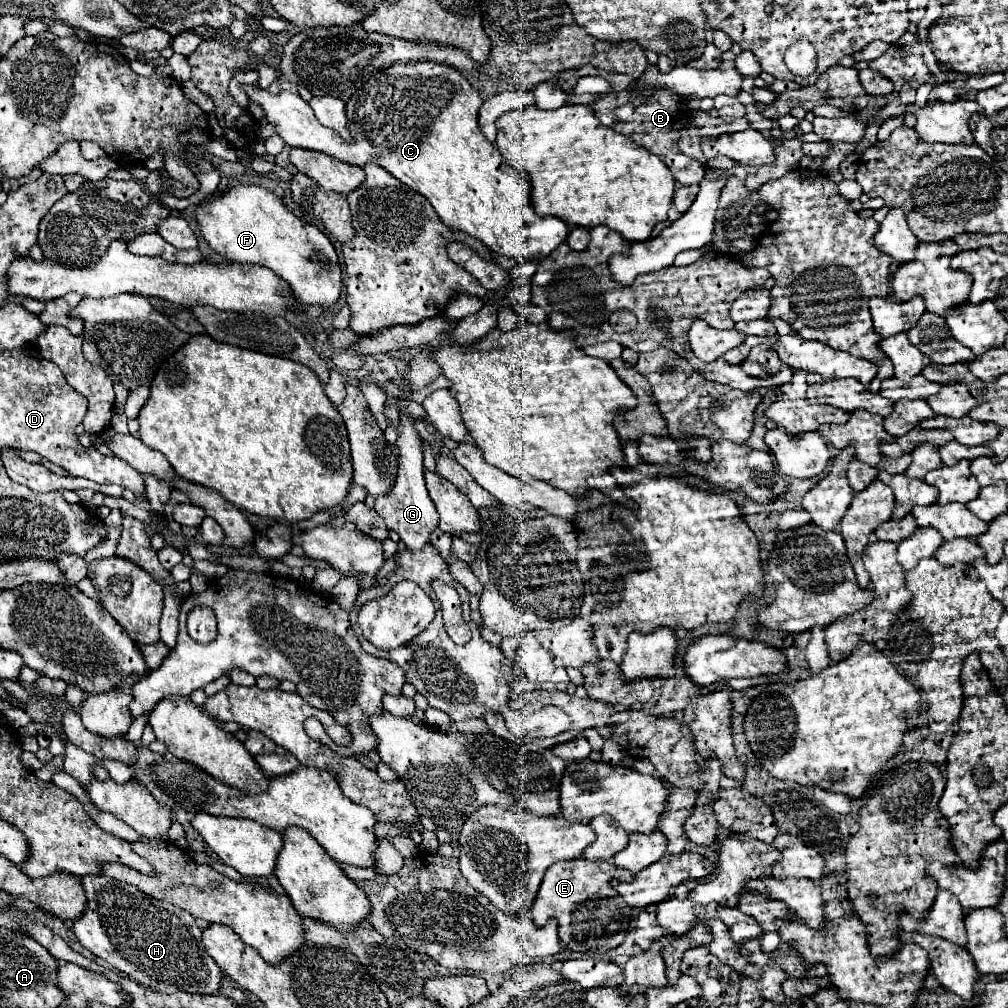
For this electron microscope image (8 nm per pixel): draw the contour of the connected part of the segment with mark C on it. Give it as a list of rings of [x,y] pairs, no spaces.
[[[409,62],[393,64],[387,70],[381,70],[375,76],[371,76],[349,98],[345,106],[349,132],[355,144],[335,144],[335,130],[321,126],[311,106],[297,92],[283,90],[277,96],[273,96],[267,90],[261,90],[259,86],[245,86],[245,92],[249,98],[263,106],[265,118],[277,128],[277,134],[287,142],[287,146],[317,150],[359,168],[363,168],[369,162],[375,162],[377,166],[385,168],[391,176],[395,176],[399,182],[425,196],[445,226],[477,238],[499,256],[515,258],[517,262],[543,260],[569,236],[569,226],[563,220],[551,216],[541,218],[535,214],[527,178],[521,176],[517,170],[509,168],[509,164],[505,164],[497,148],[479,130],[477,112],[483,100],[479,98],[477,90],[465,80],[465,76],[455,68],[435,62]]]

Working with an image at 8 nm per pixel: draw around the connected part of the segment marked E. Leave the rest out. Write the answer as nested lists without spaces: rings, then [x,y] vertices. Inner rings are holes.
[[[579,858],[577,862],[553,864],[545,874],[537,900],[533,904],[533,910],[531,910],[533,922],[537,926],[543,926],[549,918],[553,918],[559,912],[573,912],[581,902],[587,902],[595,894],[609,888],[611,880],[619,878],[619,874],[615,874],[615,872],[619,872],[619,868],[615,868],[611,862],[593,862],[593,860],[585,860],[585,858]],[[581,870],[585,870],[585,872],[581,874]]]

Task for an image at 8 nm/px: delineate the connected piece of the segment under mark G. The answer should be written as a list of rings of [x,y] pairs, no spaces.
[[[399,410],[399,436],[397,436],[397,448],[399,448],[399,458],[397,458],[397,476],[393,488],[375,500],[375,510],[381,514],[389,530],[395,530],[401,538],[401,542],[409,550],[419,550],[429,544],[431,532],[439,524],[439,514],[433,506],[433,500],[427,494],[425,480],[423,480],[423,450],[421,450],[421,438],[415,430],[413,416],[407,412]]]

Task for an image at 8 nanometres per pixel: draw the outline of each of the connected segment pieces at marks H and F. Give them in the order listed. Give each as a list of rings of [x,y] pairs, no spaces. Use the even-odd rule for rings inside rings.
[[[105,874],[81,878],[81,884],[89,902],[85,914],[73,922],[73,932],[89,952],[135,982],[155,990],[219,994],[223,972],[203,948],[201,928],[189,912],[149,898],[135,886]]]
[[[235,186],[223,194],[213,194],[211,200],[199,206],[197,220],[203,238],[215,252],[223,254],[227,262],[233,264],[259,264],[273,270],[289,286],[291,296],[299,306],[321,306],[323,310],[331,310],[331,306],[339,300],[341,268],[333,244],[319,228],[303,222],[293,212],[289,212],[271,190],[265,190],[261,186]]]

